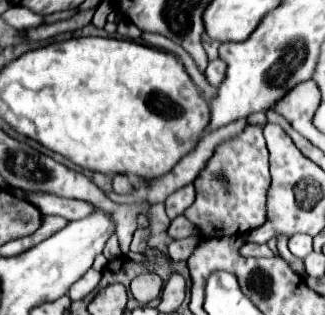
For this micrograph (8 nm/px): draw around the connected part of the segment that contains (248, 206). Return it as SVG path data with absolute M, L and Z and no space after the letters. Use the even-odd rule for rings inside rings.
M245 125L245 129L215 147L213 159L195 179L197 199L185 211L185 217L199 229L201 237L245 235L265 223L265 197L269 187L269 151L263 139L263 125Z

